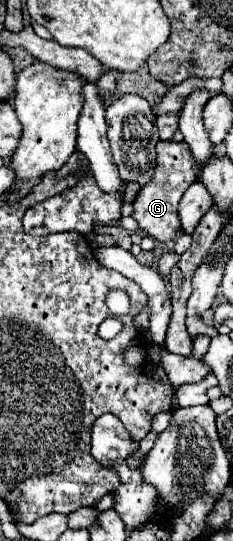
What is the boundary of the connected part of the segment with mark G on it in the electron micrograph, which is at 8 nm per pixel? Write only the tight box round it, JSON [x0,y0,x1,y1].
[134,141,198,241]

